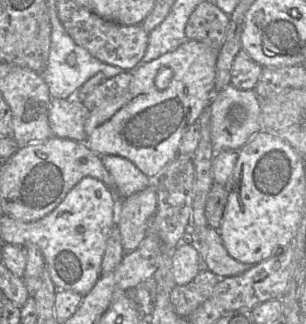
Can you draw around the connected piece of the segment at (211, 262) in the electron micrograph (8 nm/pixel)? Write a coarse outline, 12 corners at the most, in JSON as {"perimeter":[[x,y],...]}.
{"perimeter":[[219,230],[193,235],[204,267],[220,278],[253,266],[229,255]]}

